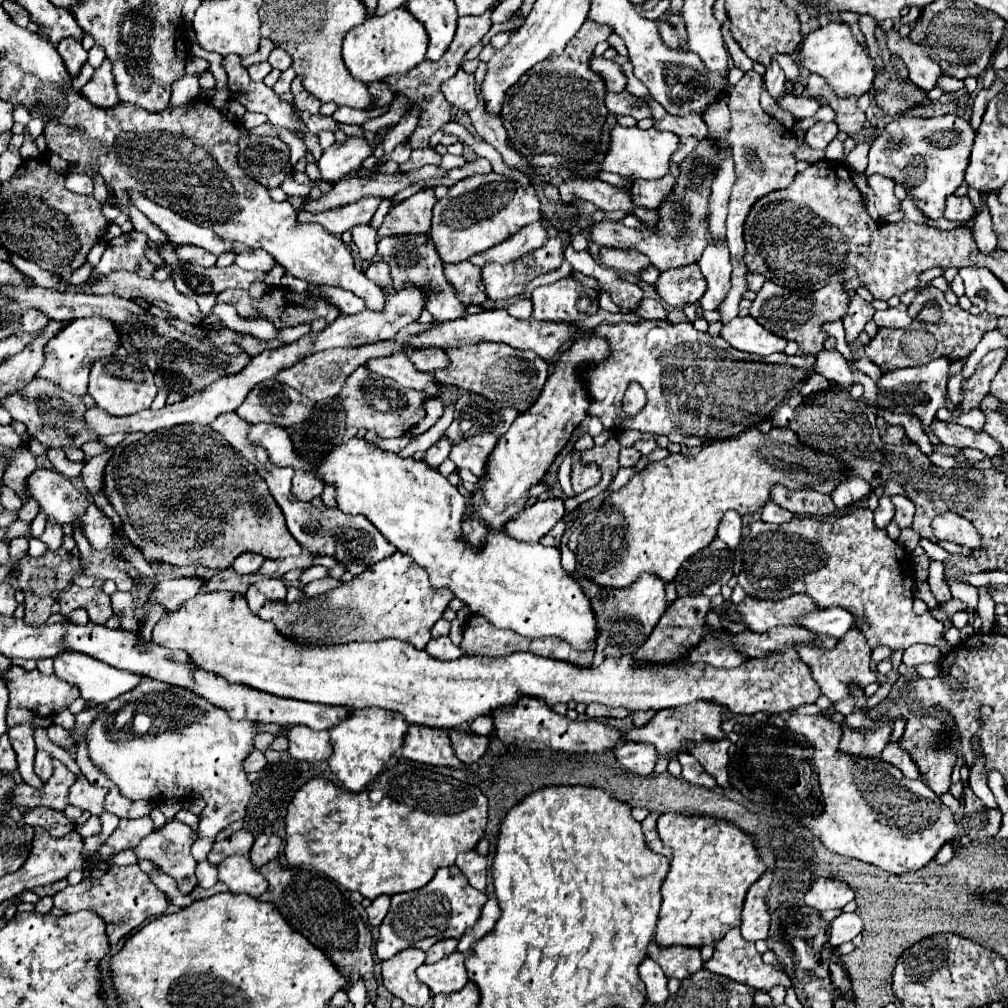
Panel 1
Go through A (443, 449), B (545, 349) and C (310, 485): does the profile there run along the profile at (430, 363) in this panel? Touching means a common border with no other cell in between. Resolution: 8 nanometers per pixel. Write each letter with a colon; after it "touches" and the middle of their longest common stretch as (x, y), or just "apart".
A: apart
B: touches (427, 348)
C: apart

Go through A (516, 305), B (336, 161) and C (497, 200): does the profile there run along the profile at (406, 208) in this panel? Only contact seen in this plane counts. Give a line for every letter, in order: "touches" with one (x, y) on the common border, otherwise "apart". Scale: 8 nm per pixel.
A: apart
B: apart
C: touches (431, 218)

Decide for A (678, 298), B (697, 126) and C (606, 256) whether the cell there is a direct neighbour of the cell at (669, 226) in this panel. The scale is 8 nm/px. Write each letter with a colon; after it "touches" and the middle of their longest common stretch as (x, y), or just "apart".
A: touches (678, 267)
B: touches (691, 150)
C: touches (629, 250)

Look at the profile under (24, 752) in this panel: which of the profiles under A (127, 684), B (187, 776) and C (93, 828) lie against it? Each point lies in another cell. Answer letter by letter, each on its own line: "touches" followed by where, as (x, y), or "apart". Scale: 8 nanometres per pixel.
A: apart
B: apart
C: apart

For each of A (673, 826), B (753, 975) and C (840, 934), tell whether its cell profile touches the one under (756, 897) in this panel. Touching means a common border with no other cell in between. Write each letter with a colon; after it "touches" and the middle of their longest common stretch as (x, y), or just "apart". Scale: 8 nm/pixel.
A: touches (745, 896)
B: touches (743, 936)
C: apart

